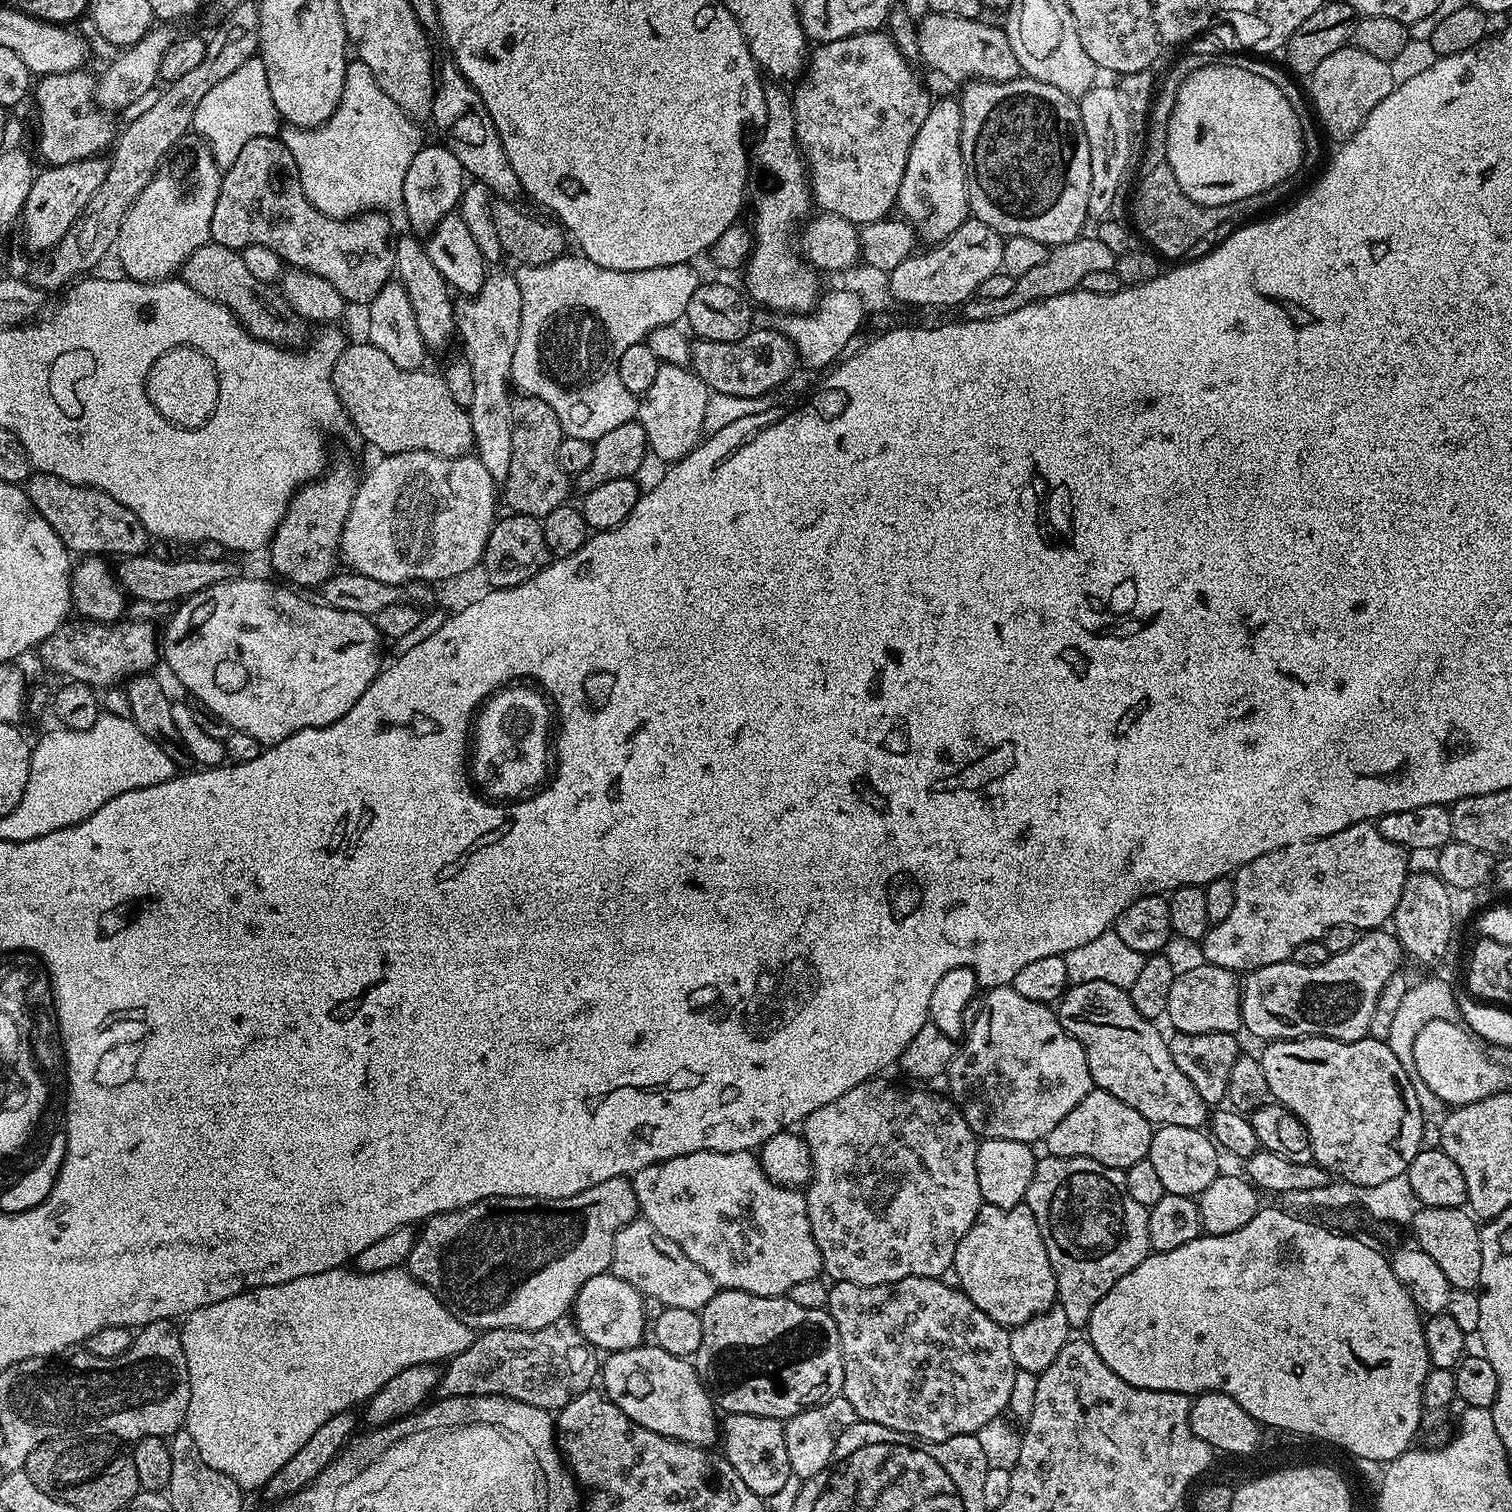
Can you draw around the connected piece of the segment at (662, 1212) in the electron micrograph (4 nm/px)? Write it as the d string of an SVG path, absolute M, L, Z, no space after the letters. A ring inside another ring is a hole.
M755 1151L695 1152L694 1154L686 1154L638 1170L631 1177L631 1182L636 1201L640 1207L639 1215L643 1220L650 1222L650 1226L654 1226L654 1230L658 1230L658 1234L662 1234L662 1238L670 1238L670 1242L678 1245L682 1250L682 1254L686 1254L686 1258L690 1258L690 1262L702 1266L702 1270L706 1270L706 1274L710 1274L710 1278L714 1278L717 1289L727 1290L733 1288L739 1292L749 1292L759 1296L782 1296L787 1294L794 1286L798 1286L798 1282L810 1282L821 1275L820 1251L818 1250L818 1242L814 1242L814 1234L810 1230L810 1218L808 1217L805 1193L795 1188L784 1188L781 1184L775 1184L762 1170L759 1155Z

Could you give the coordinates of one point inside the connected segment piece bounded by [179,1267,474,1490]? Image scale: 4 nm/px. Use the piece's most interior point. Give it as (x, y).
(267, 1367)

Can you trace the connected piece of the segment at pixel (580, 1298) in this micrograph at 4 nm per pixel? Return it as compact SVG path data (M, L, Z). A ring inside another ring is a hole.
M611 1271L598 1274L590 1278L590 1282L586 1282L586 1286L582 1286L576 1295L574 1321L577 1330L585 1336L592 1348L604 1354L641 1347L650 1324L642 1310L643 1301L644 1297L638 1290L634 1290L634 1286L630 1286L630 1282L622 1282L622 1278L613 1276Z

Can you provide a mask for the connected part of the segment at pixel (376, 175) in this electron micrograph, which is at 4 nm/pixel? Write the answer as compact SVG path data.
M358 58L351 59L343 80L342 98L331 118L316 128L281 127L278 138L294 154L294 162L298 166L300 188L306 198L322 214L335 220L350 220L362 216L366 212L389 210L403 205L402 186L406 182L406 170L410 170L410 162L414 154L425 143L426 137L413 117L408 116L380 86L377 79Z

